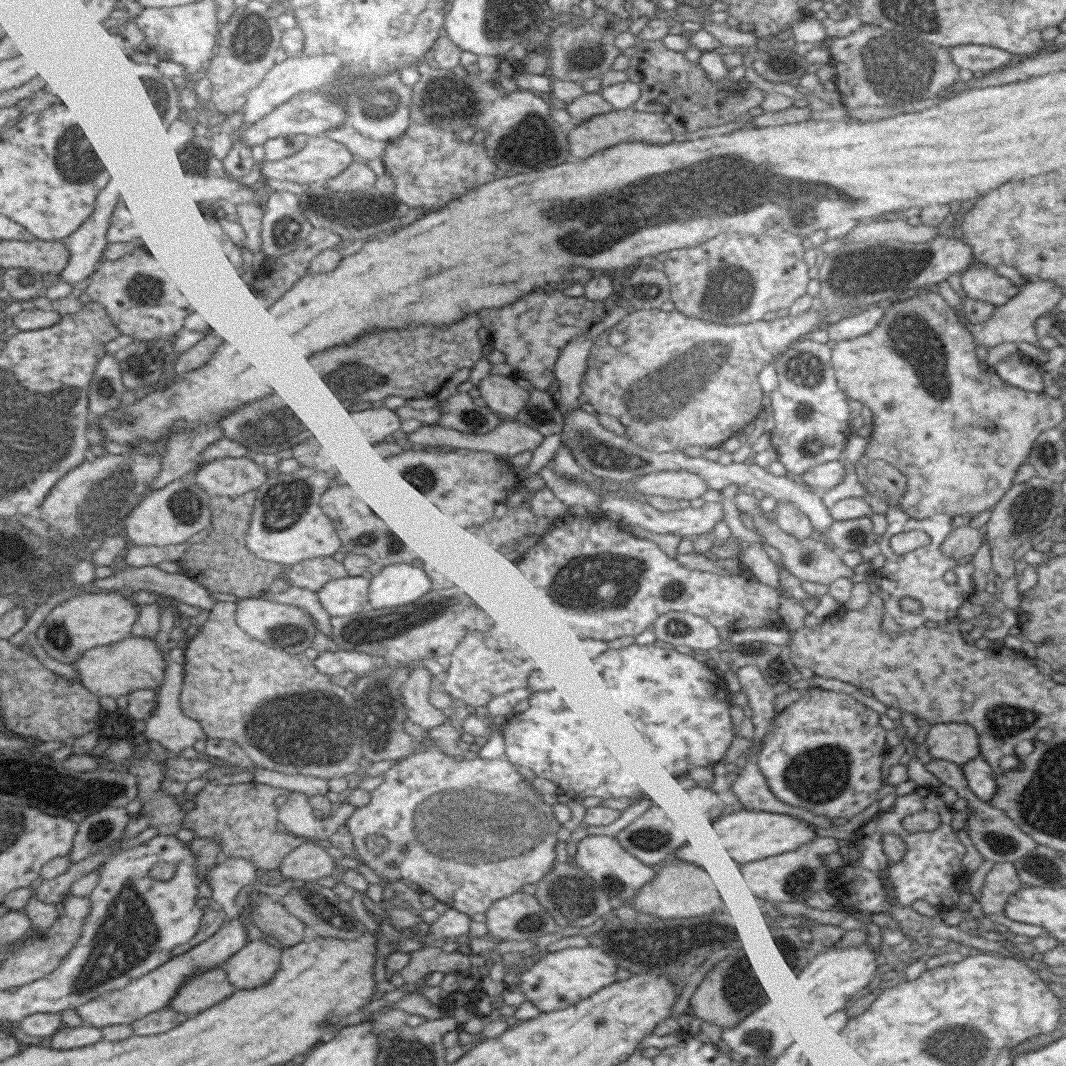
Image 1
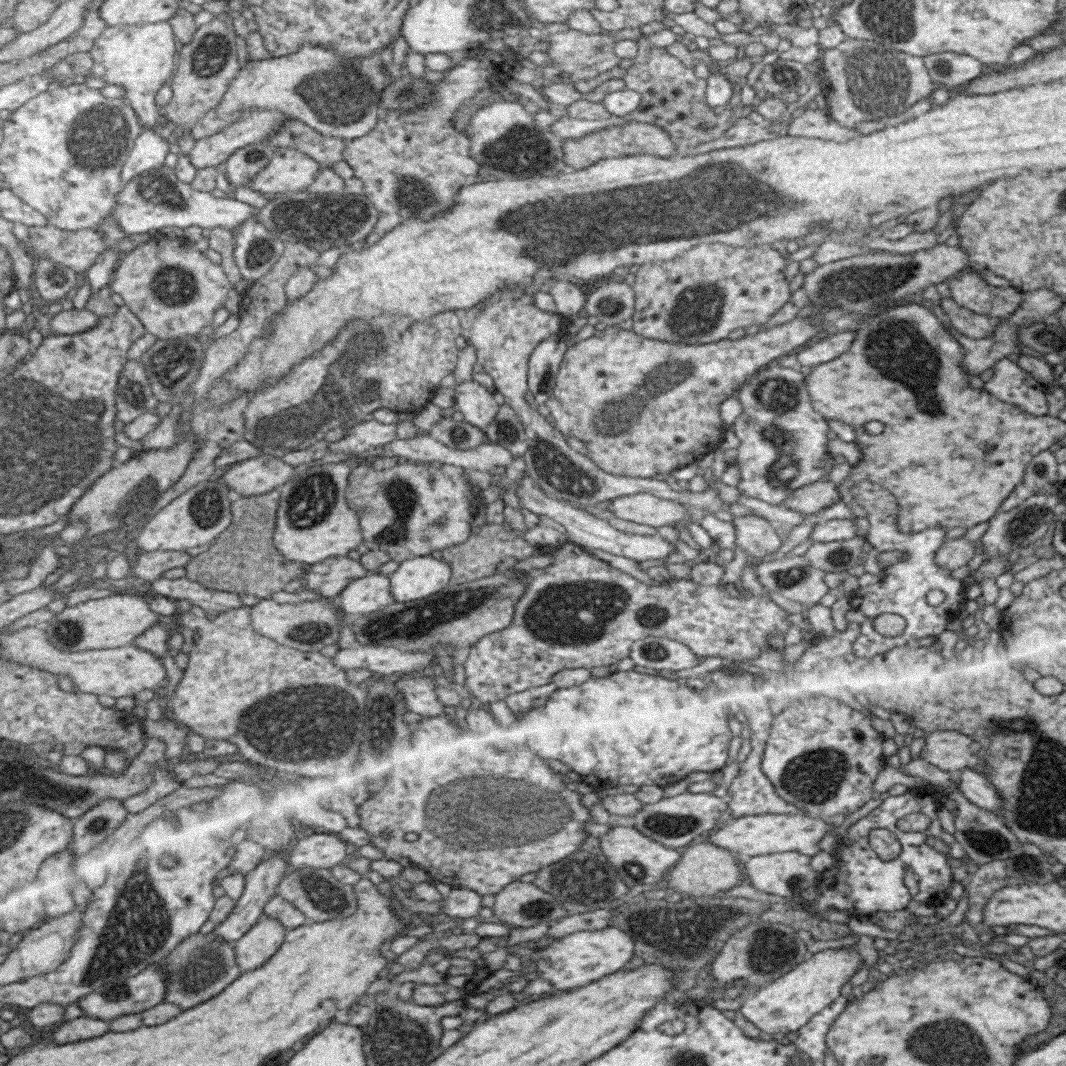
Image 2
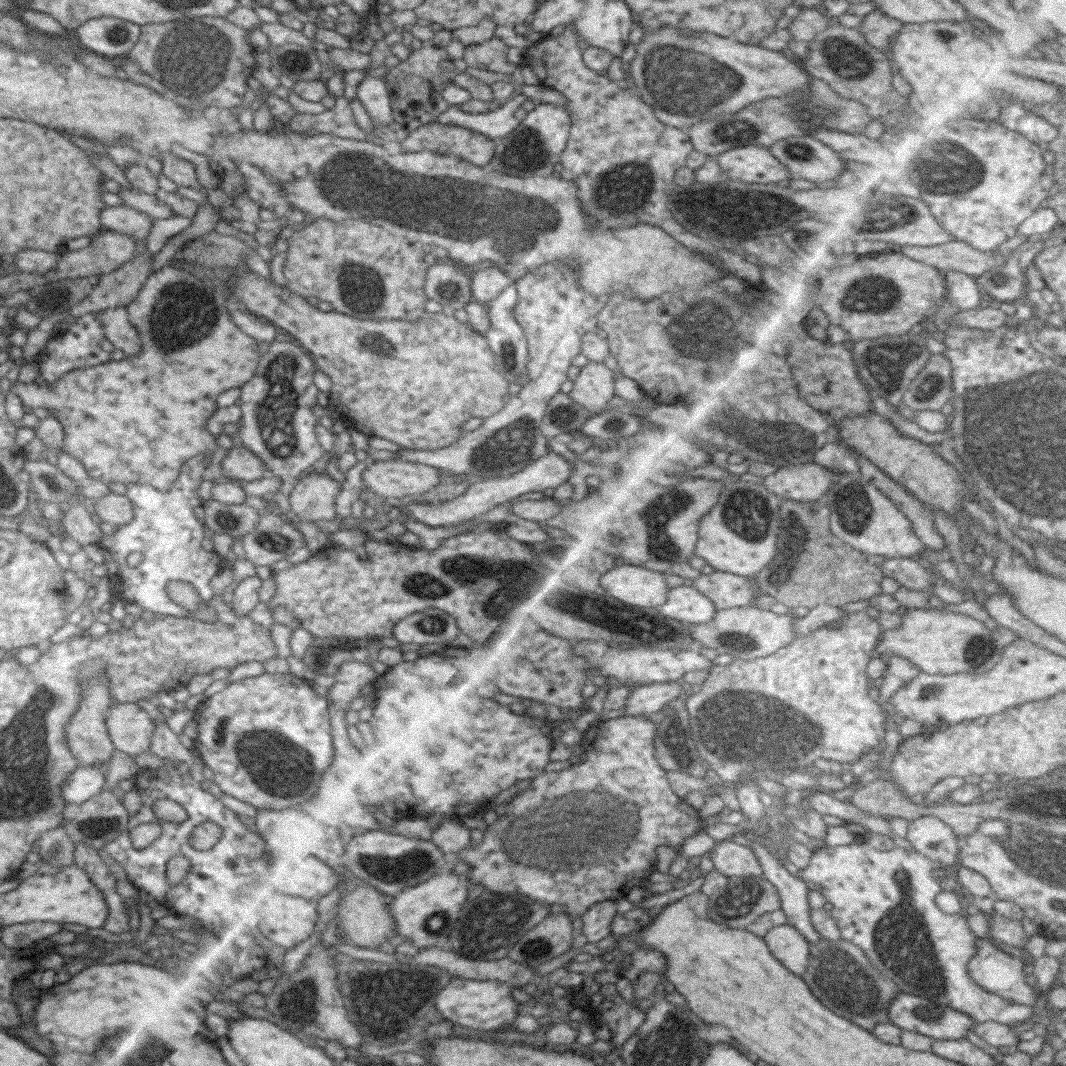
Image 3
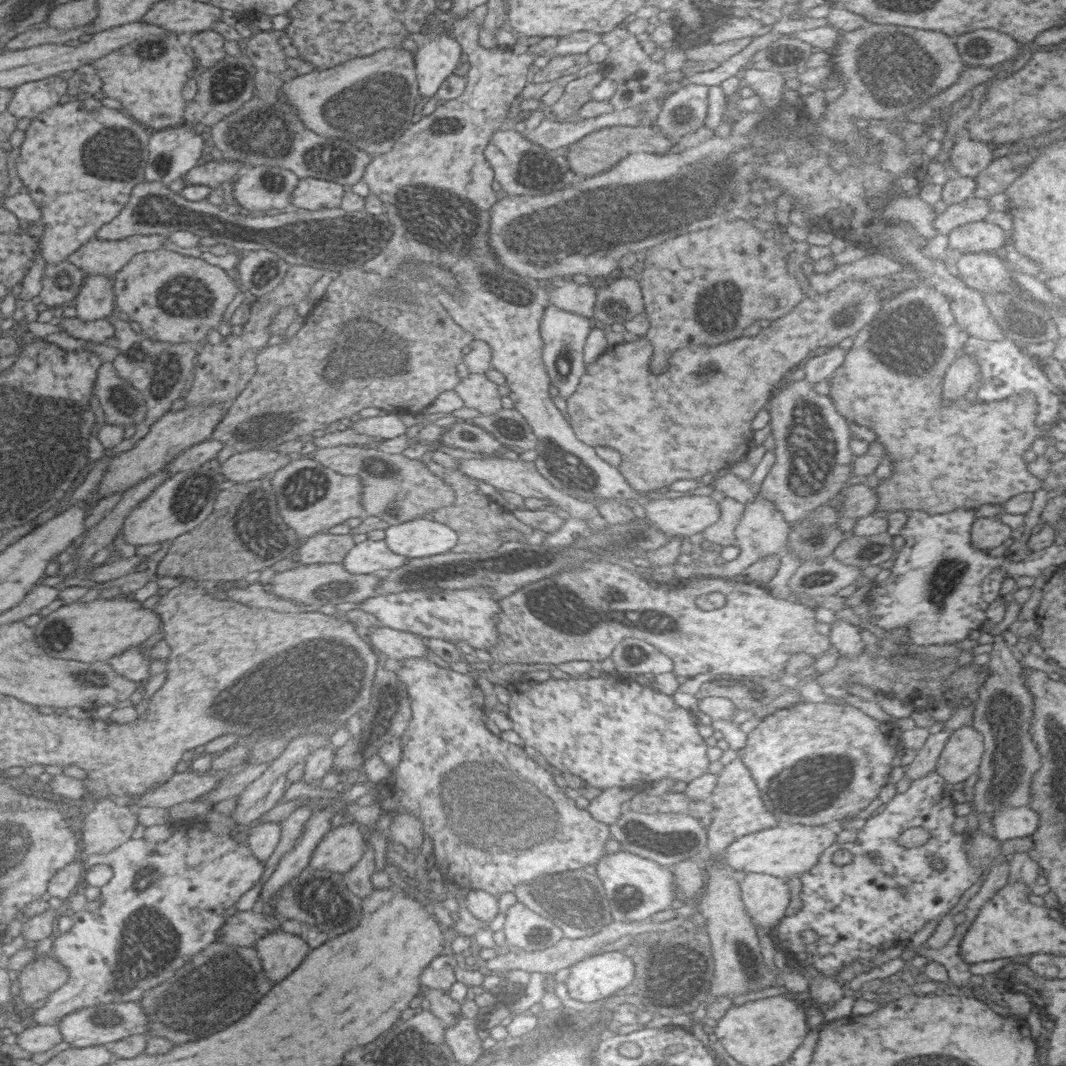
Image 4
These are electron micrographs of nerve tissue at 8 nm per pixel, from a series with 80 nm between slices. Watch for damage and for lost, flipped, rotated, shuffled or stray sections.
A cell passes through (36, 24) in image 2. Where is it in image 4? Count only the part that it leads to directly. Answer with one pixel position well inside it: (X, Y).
(78, 15)

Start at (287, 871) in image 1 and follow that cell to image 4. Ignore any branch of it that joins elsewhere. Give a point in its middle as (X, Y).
(341, 849)

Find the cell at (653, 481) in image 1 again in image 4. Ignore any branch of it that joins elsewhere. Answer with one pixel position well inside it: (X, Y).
(682, 517)

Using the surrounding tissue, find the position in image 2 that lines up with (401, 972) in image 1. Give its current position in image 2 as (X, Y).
(396, 956)

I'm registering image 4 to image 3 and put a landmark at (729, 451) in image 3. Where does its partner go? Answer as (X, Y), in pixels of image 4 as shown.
(319, 429)

